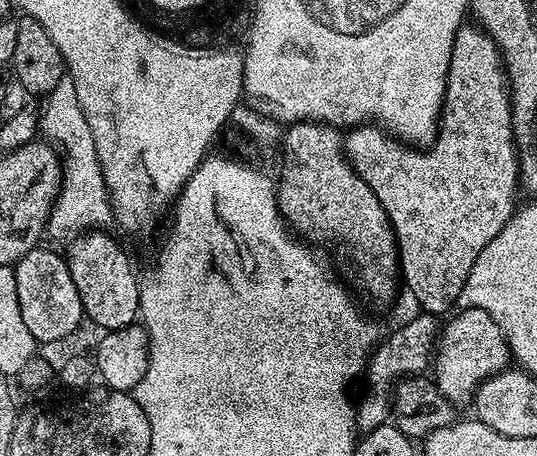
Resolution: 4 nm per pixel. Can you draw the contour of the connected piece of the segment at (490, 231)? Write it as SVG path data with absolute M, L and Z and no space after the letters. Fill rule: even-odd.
M463 25L456 33L438 136L429 147L411 147L377 125L347 130L344 146L352 169L360 181L376 193L376 201L380 201L394 227L394 236L398 238L400 279L405 290L406 287L410 290L411 297L422 306L419 308L425 314L442 317L450 306L458 303L472 273L472 265L476 265L476 257L480 257L488 241L508 225L520 203L518 146L514 144L510 89L501 51L477 25Z

